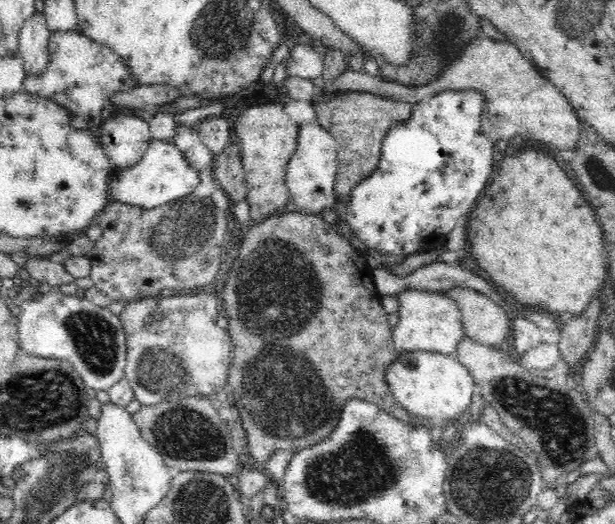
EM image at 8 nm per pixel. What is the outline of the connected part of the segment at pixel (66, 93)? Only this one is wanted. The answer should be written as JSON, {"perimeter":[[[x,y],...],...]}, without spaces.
{"perimeter":[[[78,29],[53,31],[49,38],[49,65],[41,75],[26,75],[24,92],[55,100],[71,114],[83,117],[87,127],[96,130],[101,123],[99,111],[119,91],[137,87],[121,57],[100,43],[85,37]]]}

